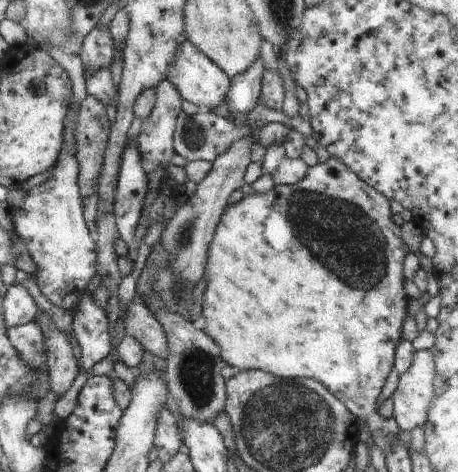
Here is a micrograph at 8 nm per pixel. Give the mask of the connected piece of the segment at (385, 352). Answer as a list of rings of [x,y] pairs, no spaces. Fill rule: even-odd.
[[[331,157],[326,163],[317,163],[315,166],[309,167],[307,169],[307,174],[303,177],[302,180],[296,182],[295,184],[288,185],[277,185],[272,189],[272,191],[267,194],[260,194],[258,192],[252,193],[252,195],[244,196],[239,202],[236,204],[231,204],[227,207],[227,210],[224,212],[223,219],[218,224],[214,241],[211,243],[209,247],[209,258],[207,263],[207,269],[205,270],[206,277],[206,289],[203,295],[203,305],[202,305],[202,325],[205,332],[218,343],[221,347],[221,356],[224,361],[234,367],[237,367],[240,372],[250,371],[250,370],[264,370],[265,372],[271,373],[272,375],[282,377],[284,379],[302,379],[302,378],[312,378],[320,381],[320,383],[324,383],[326,387],[334,395],[339,396],[341,400],[346,404],[348,411],[352,412],[352,415],[355,415],[360,421],[364,421],[366,423],[365,427],[368,428],[370,432],[370,437],[372,438],[372,443],[382,451],[382,453],[388,453],[388,451],[392,451],[392,443],[396,441],[396,437],[398,437],[397,433],[399,431],[399,427],[396,423],[393,422],[383,422],[380,415],[376,413],[376,405],[374,405],[374,401],[376,401],[376,397],[378,397],[378,393],[380,393],[380,389],[382,389],[382,385],[384,385],[384,381],[386,381],[386,377],[388,377],[388,373],[390,373],[390,369],[392,369],[392,357],[395,357],[394,347],[396,347],[396,343],[400,341],[400,325],[402,325],[402,319],[404,319],[404,313],[406,313],[406,295],[404,295],[404,289],[402,289],[402,259],[406,253],[408,253],[408,247],[404,245],[404,241],[400,239],[400,227],[396,227],[394,223],[392,223],[392,215],[390,215],[390,209],[388,209],[388,198],[381,192],[377,192],[375,188],[371,185],[364,183],[364,180],[361,180],[359,176],[355,174],[348,168],[345,163],[342,163],[340,159],[336,159],[335,157]]]

